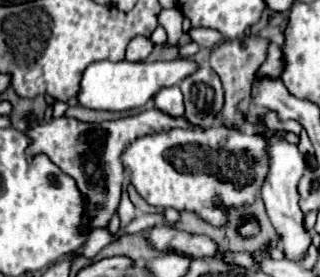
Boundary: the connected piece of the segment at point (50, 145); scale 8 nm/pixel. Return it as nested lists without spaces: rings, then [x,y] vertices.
[[[143,111],[133,117],[117,119],[117,121],[103,121],[103,123],[81,123],[71,117],[59,117],[51,119],[47,123],[33,123],[27,131],[33,145],[29,147],[29,155],[45,153],[55,165],[61,167],[63,173],[71,175],[81,193],[87,197],[87,211],[83,217],[83,223],[89,227],[107,227],[111,217],[117,213],[117,205],[121,199],[121,187],[125,181],[125,171],[121,165],[121,153],[127,147],[127,143],[143,137],[153,135],[159,131],[171,131],[171,129],[187,129],[191,123],[187,119],[171,119],[171,115],[163,115],[163,111]]]

